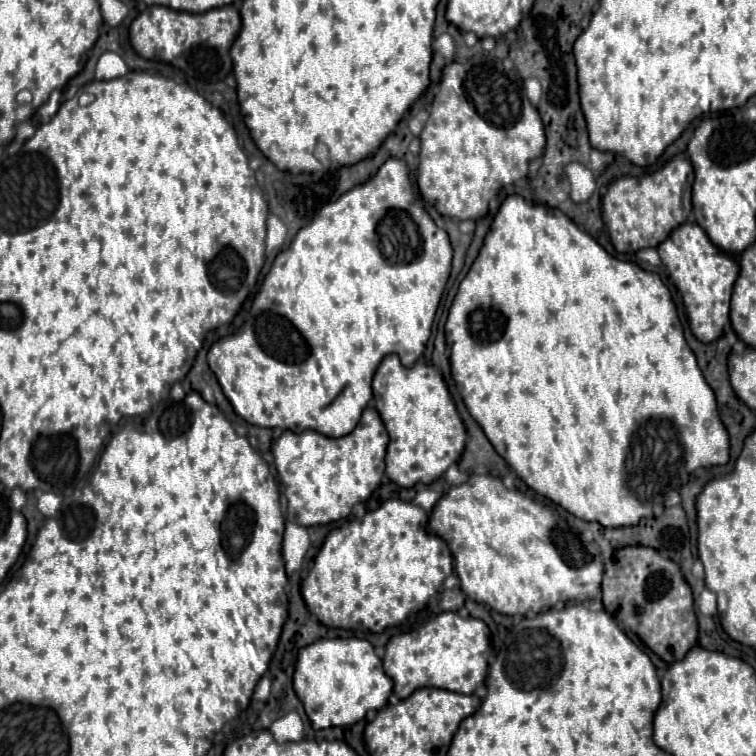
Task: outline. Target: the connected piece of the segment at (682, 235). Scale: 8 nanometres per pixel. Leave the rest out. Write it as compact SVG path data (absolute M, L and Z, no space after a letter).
M683 222L675 230L671 230L671 234L657 246L657 252L661 256L661 262L669 270L671 280L683 294L691 332L701 342L713 342L715 338L719 338L723 326L729 322L729 300L739 272L737 262L715 248L695 222Z

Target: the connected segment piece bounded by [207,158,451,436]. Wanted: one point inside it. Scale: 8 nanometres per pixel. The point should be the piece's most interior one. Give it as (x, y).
(363, 279)

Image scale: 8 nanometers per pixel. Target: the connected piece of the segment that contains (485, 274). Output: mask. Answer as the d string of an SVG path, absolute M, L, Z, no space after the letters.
M519 194L507 196L503 200L493 216L475 262L459 284L457 296L449 308L445 338L451 352L449 360L455 386L463 396L469 414L479 422L489 442L529 488L563 506L577 518L589 522L597 520L607 528L637 524L641 518L651 518L653 506L661 504L663 492L685 484L693 470L727 464L729 460L729 436L717 416L713 390L705 382L695 354L685 342L675 304L671 302L671 294L661 282L659 274L647 272L635 262L625 262L607 254L603 246L599 246L587 232L579 230L579 226L559 208L551 208L547 204L529 204Z

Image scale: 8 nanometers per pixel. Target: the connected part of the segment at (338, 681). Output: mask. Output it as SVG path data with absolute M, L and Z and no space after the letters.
M319 638L297 652L293 690L303 702L315 730L347 726L365 718L367 710L385 708L393 682L381 668L373 646L361 638Z

